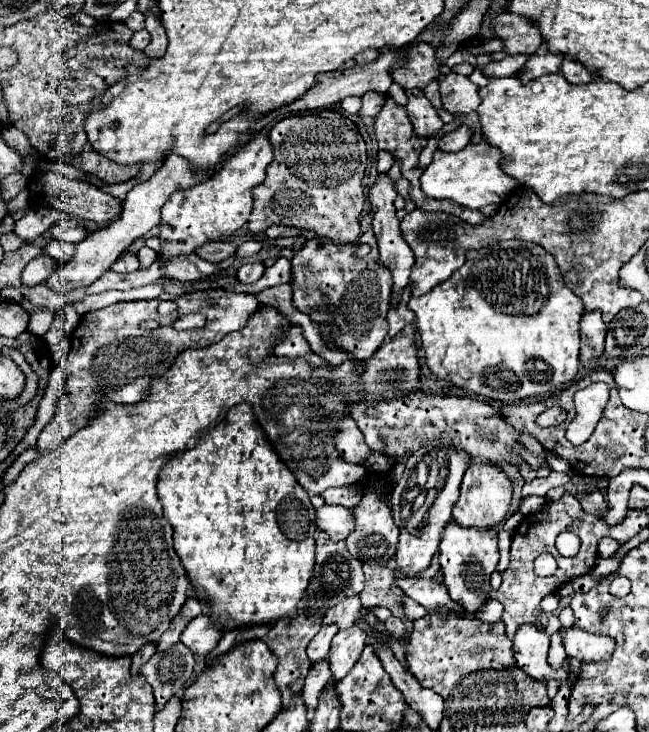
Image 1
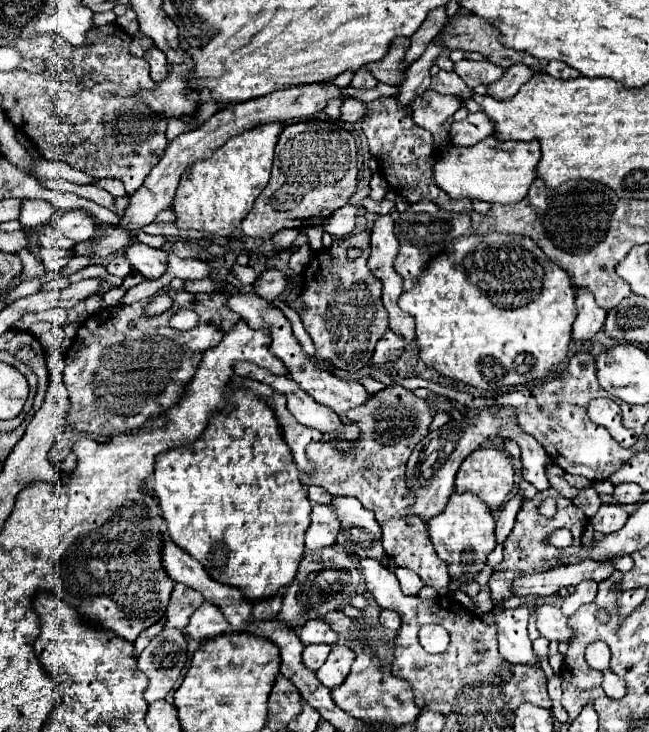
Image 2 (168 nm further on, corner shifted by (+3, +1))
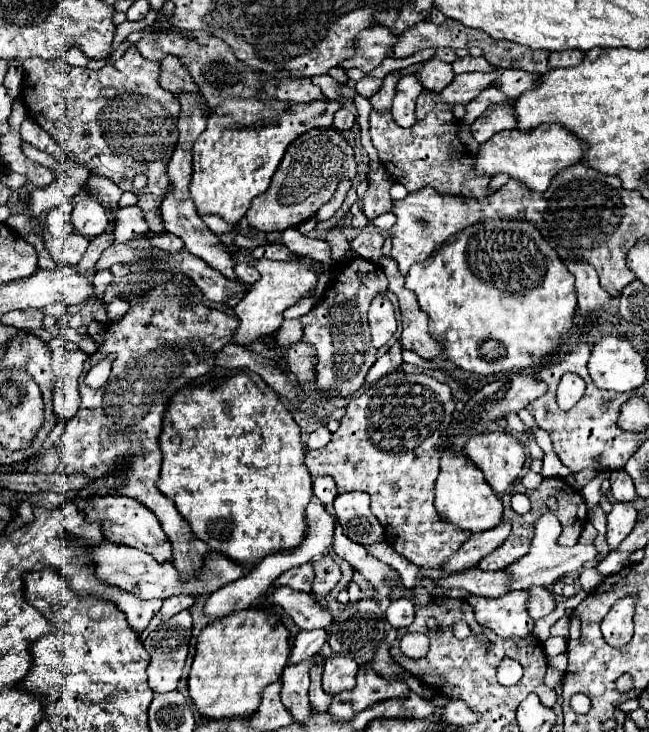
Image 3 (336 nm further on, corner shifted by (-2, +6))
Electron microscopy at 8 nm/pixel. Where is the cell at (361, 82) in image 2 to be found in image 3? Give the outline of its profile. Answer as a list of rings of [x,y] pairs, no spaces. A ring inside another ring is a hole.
[[[367,75],[367,77],[363,77],[361,81],[357,81],[357,87],[355,87],[355,89],[357,89],[359,95],[363,95],[363,97],[371,97],[373,93],[377,93],[379,87],[381,87],[381,79]]]

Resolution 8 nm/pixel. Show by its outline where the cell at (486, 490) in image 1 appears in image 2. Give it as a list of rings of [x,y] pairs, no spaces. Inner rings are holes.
[[[498,448],[474,450],[456,474],[456,490],[480,496],[490,508],[502,506],[512,486],[514,466],[506,452]]]

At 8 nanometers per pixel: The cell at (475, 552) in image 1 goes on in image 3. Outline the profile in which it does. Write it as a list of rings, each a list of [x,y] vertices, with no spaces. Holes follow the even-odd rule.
[[[443,453],[441,457],[441,473],[435,483],[435,509],[443,523],[455,525],[469,535],[489,531],[503,519],[503,505],[493,489],[487,485],[483,473],[475,469],[475,465],[467,461],[465,455],[455,453]]]

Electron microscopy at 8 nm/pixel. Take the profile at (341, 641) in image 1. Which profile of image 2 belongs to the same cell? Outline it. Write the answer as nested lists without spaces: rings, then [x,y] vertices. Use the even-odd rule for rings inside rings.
[[[334,644],[328,660],[322,664],[322,668],[316,672],[318,680],[326,688],[336,688],[346,680],[346,674],[350,672],[350,666],[354,662],[354,652],[344,644]]]

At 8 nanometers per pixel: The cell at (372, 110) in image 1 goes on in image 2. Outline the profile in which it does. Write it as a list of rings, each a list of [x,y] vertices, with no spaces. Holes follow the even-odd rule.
[[[344,100],[342,108],[340,108],[340,120],[342,122],[358,122],[362,118],[362,114],[366,112],[366,104],[360,100]]]

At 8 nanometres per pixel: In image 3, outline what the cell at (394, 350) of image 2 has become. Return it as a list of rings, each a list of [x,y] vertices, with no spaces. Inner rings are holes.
[[[395,341],[395,343],[391,345],[391,349],[389,349],[385,355],[381,355],[379,361],[375,361],[375,365],[369,369],[369,373],[367,373],[367,383],[373,383],[373,381],[377,381],[379,377],[383,377],[383,375],[395,371],[401,363],[403,363],[403,349],[401,349],[401,343]]]

